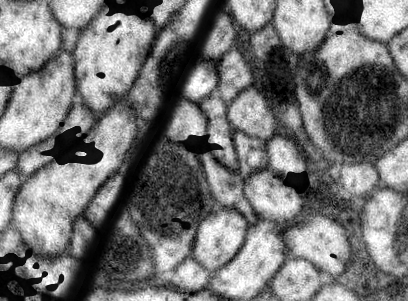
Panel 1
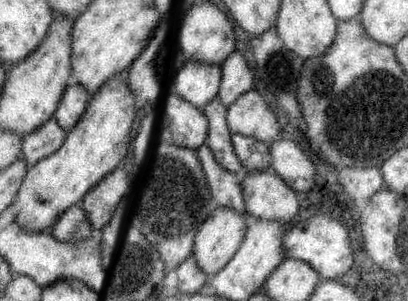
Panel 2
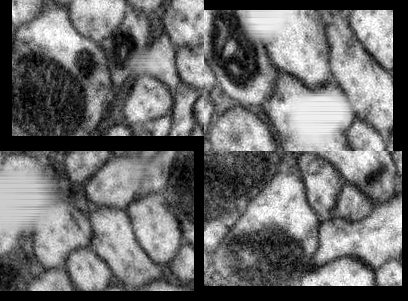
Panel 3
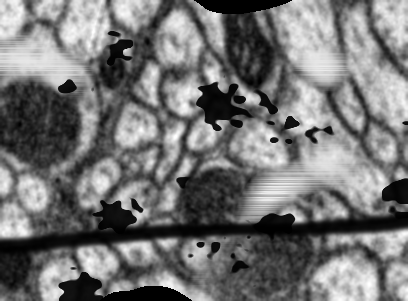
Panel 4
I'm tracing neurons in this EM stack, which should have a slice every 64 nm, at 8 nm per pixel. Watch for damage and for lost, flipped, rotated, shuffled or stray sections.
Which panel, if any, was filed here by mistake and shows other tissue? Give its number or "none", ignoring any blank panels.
none

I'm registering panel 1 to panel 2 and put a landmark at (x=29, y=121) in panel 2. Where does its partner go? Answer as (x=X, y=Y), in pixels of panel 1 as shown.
(x=32, y=130)

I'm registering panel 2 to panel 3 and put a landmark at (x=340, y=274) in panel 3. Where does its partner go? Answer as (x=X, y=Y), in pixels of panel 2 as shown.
(x=74, y=291)

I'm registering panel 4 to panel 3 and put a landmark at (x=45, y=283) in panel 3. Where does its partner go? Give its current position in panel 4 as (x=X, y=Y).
(x=54, y=273)

